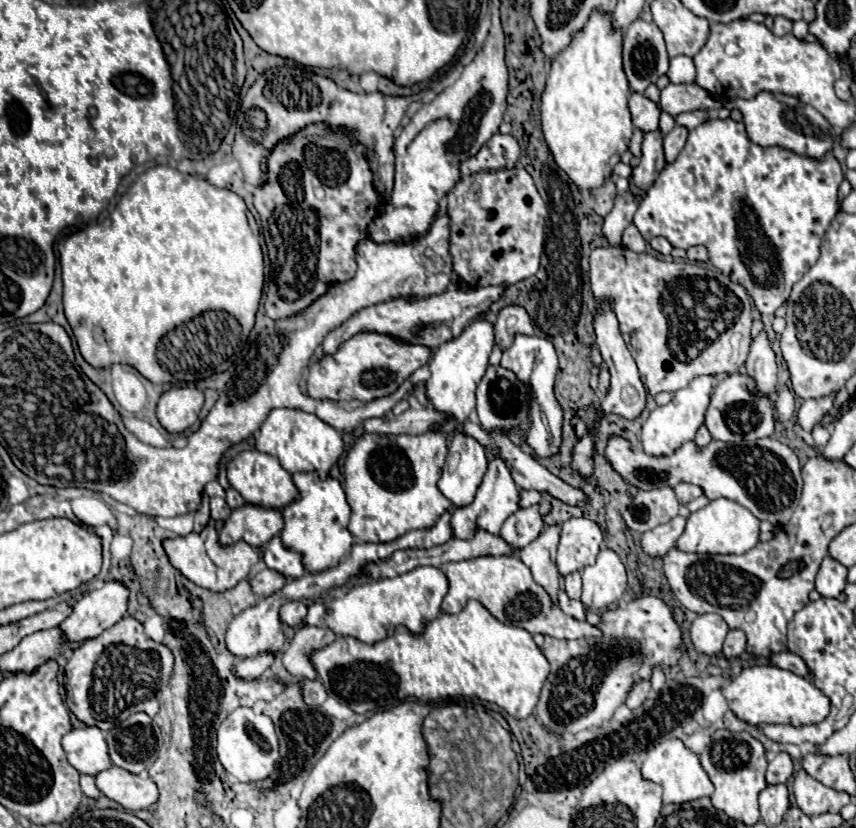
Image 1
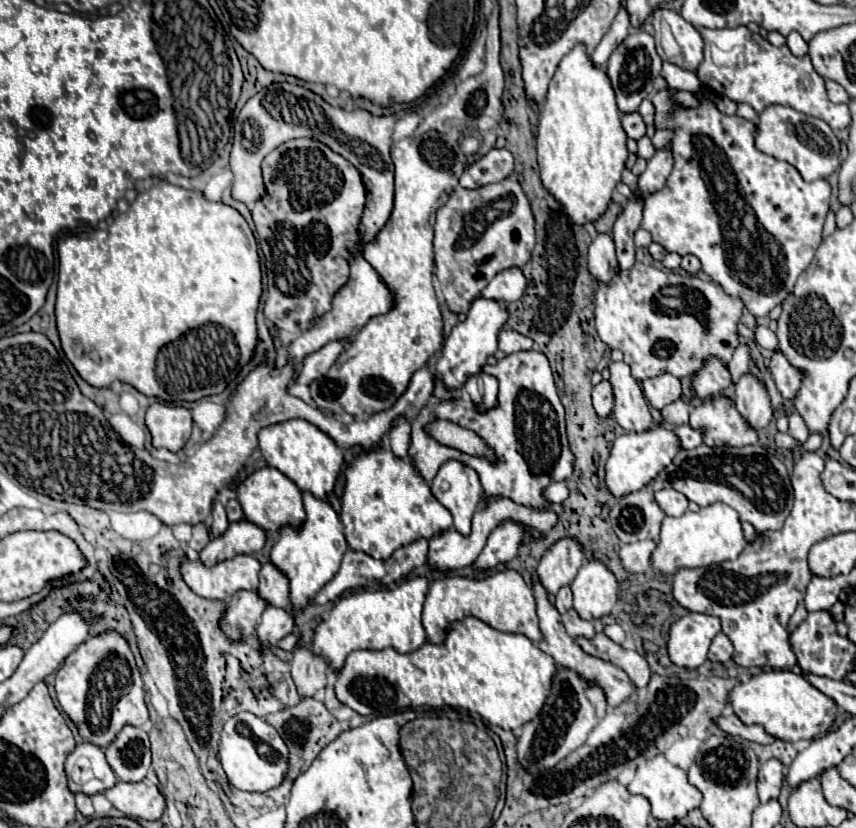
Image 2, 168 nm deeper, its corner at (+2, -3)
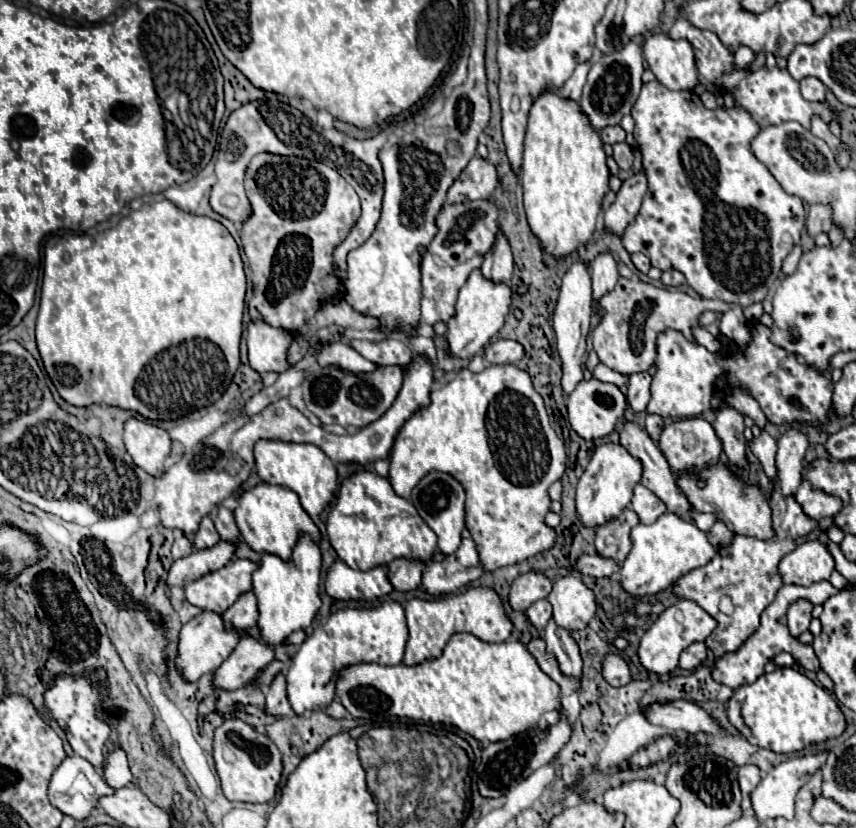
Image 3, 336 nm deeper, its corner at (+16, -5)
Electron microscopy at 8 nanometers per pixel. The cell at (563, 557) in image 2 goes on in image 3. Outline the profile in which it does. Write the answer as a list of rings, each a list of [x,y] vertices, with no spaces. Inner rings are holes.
[[[528,572],[520,574],[512,584],[510,584],[510,594],[508,594],[508,604],[512,610],[524,612],[532,602],[542,600],[550,594],[552,582],[542,576],[540,572]]]

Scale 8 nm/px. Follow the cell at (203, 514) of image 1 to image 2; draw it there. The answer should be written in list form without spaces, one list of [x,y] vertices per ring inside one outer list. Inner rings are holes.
[[[200,522],[200,524],[196,524],[196,526],[192,528],[192,540],[190,540],[188,544],[190,544],[190,548],[194,548],[196,552],[200,552],[200,550],[208,544],[208,540],[210,540],[210,536],[208,536],[208,526],[206,526],[204,522]]]

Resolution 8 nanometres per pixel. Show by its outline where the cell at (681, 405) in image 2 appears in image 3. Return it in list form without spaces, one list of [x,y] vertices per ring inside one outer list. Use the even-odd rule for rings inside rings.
[[[764,324],[750,326],[750,342],[738,352],[710,352],[704,346],[684,338],[678,330],[662,330],[656,338],[656,372],[650,386],[648,414],[666,418],[694,418],[710,406],[718,378],[726,378],[728,388],[748,392],[760,404],[768,422],[780,426],[814,426],[820,428],[832,420],[832,380],[804,366],[796,354],[780,350],[770,342],[770,328]]]

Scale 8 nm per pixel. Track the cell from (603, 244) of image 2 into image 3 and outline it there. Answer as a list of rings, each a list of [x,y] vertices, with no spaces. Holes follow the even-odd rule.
[[[574,262],[572,268],[564,274],[558,304],[554,310],[554,332],[556,332],[556,346],[558,356],[562,362],[562,392],[570,396],[576,384],[584,378],[582,376],[582,358],[586,352],[586,338],[590,332],[592,322],[592,280],[588,274],[588,266],[584,262]]]

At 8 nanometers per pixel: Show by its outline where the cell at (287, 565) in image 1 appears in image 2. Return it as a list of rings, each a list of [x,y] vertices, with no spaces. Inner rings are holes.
[[[266,562],[260,570],[260,584],[258,584],[260,596],[272,606],[290,608],[288,590],[290,590],[290,582],[286,580],[286,574],[278,572],[278,568],[274,568],[274,564]]]

